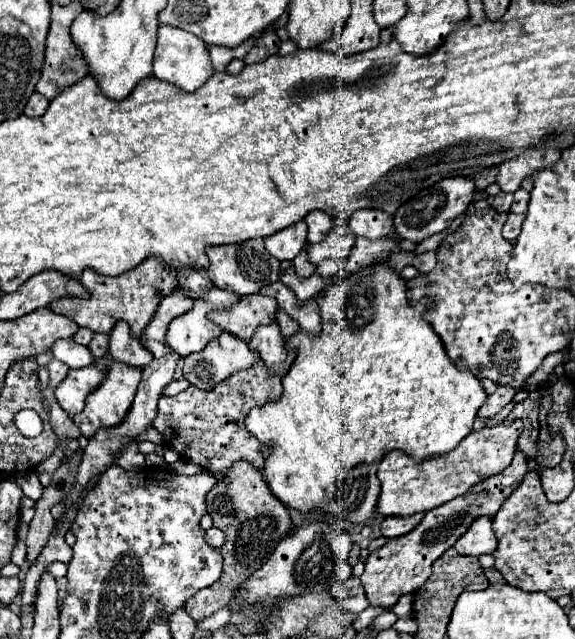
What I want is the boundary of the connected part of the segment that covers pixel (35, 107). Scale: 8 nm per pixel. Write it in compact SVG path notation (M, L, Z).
M35 91L35 93L29 97L23 113L25 113L27 117L41 117L41 115L47 111L47 107L49 107L49 101L47 101L41 93Z

